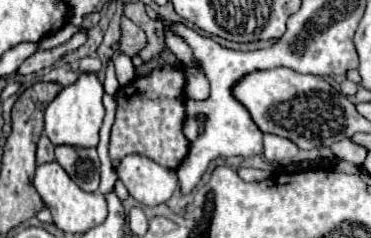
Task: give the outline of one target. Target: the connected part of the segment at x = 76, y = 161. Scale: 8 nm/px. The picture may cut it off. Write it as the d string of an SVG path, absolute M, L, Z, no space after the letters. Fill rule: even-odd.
M56 146L56 162L84 192L98 192L100 160L94 148Z

